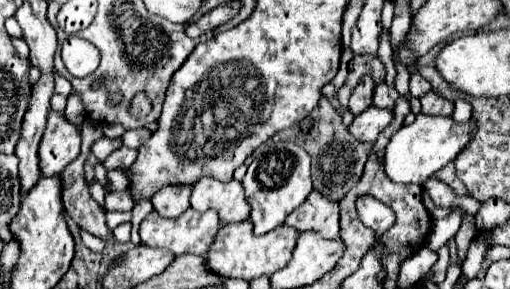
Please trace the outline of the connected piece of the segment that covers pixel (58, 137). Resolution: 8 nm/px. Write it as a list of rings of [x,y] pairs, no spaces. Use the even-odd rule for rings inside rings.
[[[63,113],[49,115],[47,129],[39,145],[39,169],[43,177],[55,177],[71,161],[79,157],[81,133],[75,125],[67,123]]]

